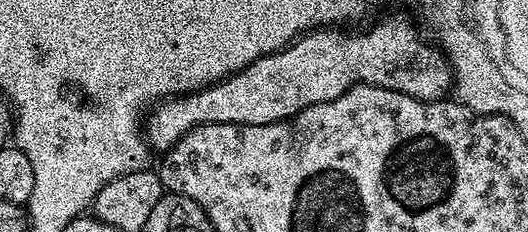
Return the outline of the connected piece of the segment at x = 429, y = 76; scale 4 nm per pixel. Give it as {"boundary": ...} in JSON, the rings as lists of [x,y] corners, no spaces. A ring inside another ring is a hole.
{"boundary":[[[388,16],[385,20],[378,21],[373,28],[356,32],[353,36],[348,30],[337,30],[329,26],[323,30],[305,32],[281,52],[258,58],[249,68],[221,83],[211,84],[201,92],[189,92],[186,96],[177,96],[155,105],[146,116],[146,139],[153,153],[163,154],[176,145],[178,138],[203,124],[273,124],[279,120],[291,120],[302,110],[318,102],[330,102],[359,83],[398,90],[419,100],[443,100],[453,91],[454,77],[447,55],[435,43],[427,44],[420,40],[415,26],[408,20]]]}

